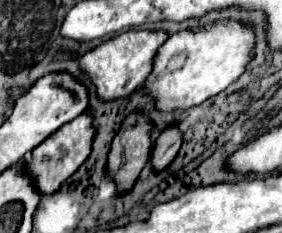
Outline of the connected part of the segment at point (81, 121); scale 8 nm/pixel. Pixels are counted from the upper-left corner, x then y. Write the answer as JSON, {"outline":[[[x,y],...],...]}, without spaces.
{"outline":[[[85,110],[83,114],[79,114],[75,120],[67,122],[67,126],[61,126],[55,134],[51,134],[47,140],[43,140],[33,152],[31,152],[31,160],[27,160],[27,168],[29,172],[35,176],[37,180],[37,188],[43,194],[51,194],[57,192],[61,188],[61,184],[79,170],[79,166],[87,160],[87,156],[91,154],[91,144],[95,140],[95,116],[91,114],[91,110]]]}

